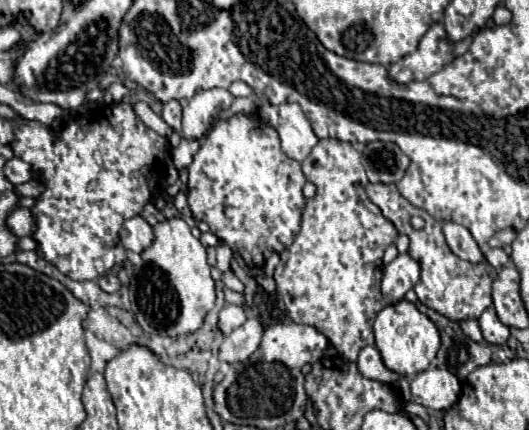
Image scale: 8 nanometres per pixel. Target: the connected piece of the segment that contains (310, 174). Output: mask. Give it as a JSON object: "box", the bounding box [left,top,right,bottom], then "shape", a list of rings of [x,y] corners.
{"box":[274,139,398,361],"shape":[[[322,139],[302,161],[302,173],[308,181],[316,185],[316,195],[306,201],[300,233],[294,237],[292,245],[288,245],[280,253],[280,263],[274,269],[274,281],[290,319],[302,325],[316,327],[330,339],[330,343],[346,361],[356,361],[356,355],[362,347],[374,345],[372,321],[376,313],[384,307],[380,293],[382,255],[384,249],[396,243],[398,239],[396,227],[380,213],[380,209],[366,195],[366,171],[362,167],[360,157],[362,155],[346,141]]]}

